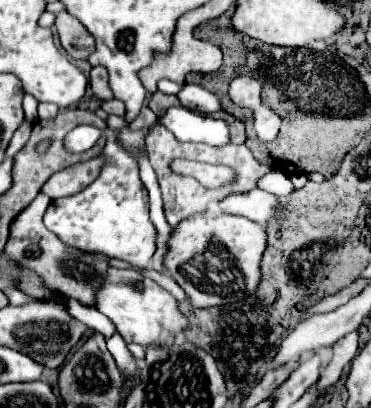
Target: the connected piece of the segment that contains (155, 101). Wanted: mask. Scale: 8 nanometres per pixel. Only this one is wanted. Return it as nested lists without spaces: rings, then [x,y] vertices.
[[[154,93],[148,101],[148,107],[156,113],[156,115],[164,115],[168,107],[174,107],[174,105],[180,105],[178,97],[176,95],[166,95],[166,93]]]

